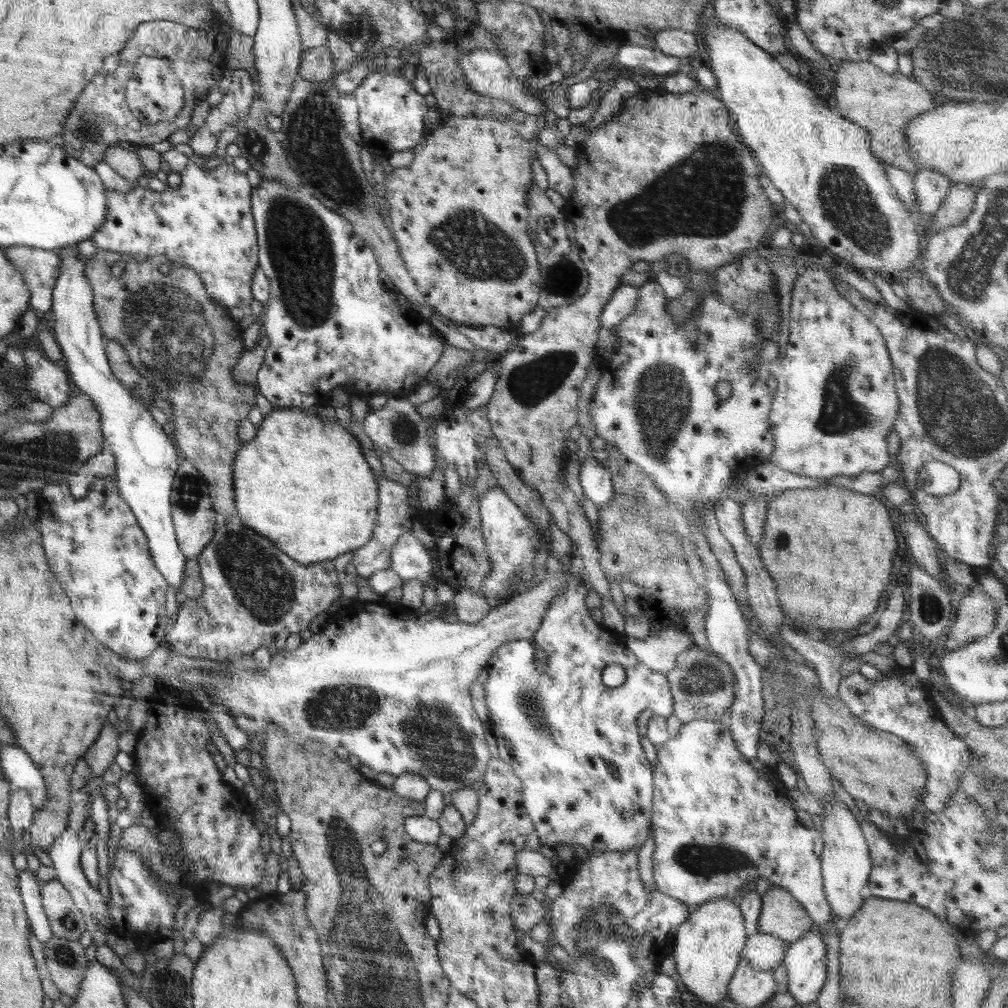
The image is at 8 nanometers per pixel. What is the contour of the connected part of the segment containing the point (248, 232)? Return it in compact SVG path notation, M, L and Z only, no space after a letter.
M190 159L181 172L181 179L177 188L168 185L164 192L156 192L139 185L130 190L129 194L106 188L108 216L91 242L99 249L120 253L126 259L127 254L131 254L136 262L144 262L147 258L164 254L175 266L190 268L200 275L213 302L227 309L239 307L247 310L253 299L252 279L255 269L259 267L259 247L250 200L253 188L248 177L234 165L223 161L209 167L199 167L194 159Z

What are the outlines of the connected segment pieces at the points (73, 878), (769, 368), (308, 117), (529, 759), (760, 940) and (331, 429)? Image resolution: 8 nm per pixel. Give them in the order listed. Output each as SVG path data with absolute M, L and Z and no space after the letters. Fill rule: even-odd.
M64 830L53 841L53 845L47 850L52 860L52 866L56 870L56 879L63 883L69 890L69 893L74 897L74 902L77 902L78 907L82 909L84 914L92 914L93 918L97 919L98 927L104 929L106 936L106 928L104 928L104 915L106 915L107 908L104 903L104 898L100 894L98 886L90 886L89 879L86 878L85 872L82 870L81 855L83 854L82 846L78 841L77 833L70 830Z
M818 263L809 264L795 280L792 292L792 306L790 308L789 338L784 348L784 355L780 359L766 361L762 364L762 376L774 377L778 382L776 393L773 394L769 414L770 432L774 438L774 449L770 453L767 462L772 462L794 474L808 478L837 478L849 477L865 472L881 472L887 465L895 463L894 458L888 453L886 438L894 430L894 421L898 416L898 394L896 394L893 364L890 360L889 351L879 328L870 319L861 314L850 302L840 297L836 290L838 280L829 276L828 270Z
M296 76L286 109L282 113L282 127L279 131L279 143L282 145L287 156L288 166L299 176L302 187L320 204L337 212L350 221L354 233L359 236L364 245L373 253L374 259L380 268L390 277L393 288L399 295L404 295L408 302L430 307L427 299L419 292L416 283L409 276L404 262L399 254L397 242L391 235L390 230L384 223L384 215L376 203L377 195L374 193L372 180L364 173L362 161L360 161L360 144L348 134L342 114L338 108L340 92L332 86L332 77L326 81L312 82Z
M571 575L566 582L565 588L557 595L554 595L546 615L542 619L540 626L534 632L531 639L518 639L498 646L498 650L490 657L486 664L488 679L484 685L485 703L490 717L489 729L499 740L498 747L502 754L503 762L508 763L513 772L518 776L523 787L522 802L526 814L532 819L533 827L536 829L542 845L548 845L556 853L559 842L573 846L585 854L596 852L610 852L612 850L638 850L648 838L651 828L652 818L652 798L653 794L653 770L648 760L645 758L641 737L637 732L637 721L639 715L644 710L650 710L656 716L663 716L668 719L673 714L674 697L672 696L668 679L664 673L654 672L645 664L638 660L638 657L630 651L627 644L620 644L612 635L612 631L602 625L594 624L590 618L590 608L586 605L586 597L591 587L584 584L578 578ZM540 646L547 654L547 664L544 672L538 672L535 664L535 648ZM609 664L620 664L626 672L626 681L618 687L611 688L602 684L602 670ZM613 764L618 770L618 776L613 776L609 772L609 765Z
M754 933L747 936L742 956L748 959L754 970L773 971L784 960L787 947L772 933Z
M274 409L267 414L257 426L256 436L241 445L236 458L234 458L234 502L237 509L236 514L240 517L242 525L258 531L258 533L272 540L283 553L286 553L296 562L309 565L312 563L331 560L333 561L345 551L354 551L370 540L377 519L378 508L378 481L372 473L363 454L361 443L352 434L350 429L345 429L340 423L330 423L328 420L317 417L310 411L300 409Z

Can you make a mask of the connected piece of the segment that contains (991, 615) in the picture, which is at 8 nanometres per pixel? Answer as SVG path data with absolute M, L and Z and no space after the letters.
M977 583L959 602L956 621L952 622L945 650L962 648L994 630L997 617L996 605Z

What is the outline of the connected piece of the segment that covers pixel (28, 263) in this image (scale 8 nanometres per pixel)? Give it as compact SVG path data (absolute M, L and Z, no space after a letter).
M17 245L4 248L4 252L33 292L31 306L34 310L41 312L50 310L50 306L53 306L52 288L62 274L59 250L34 249Z

